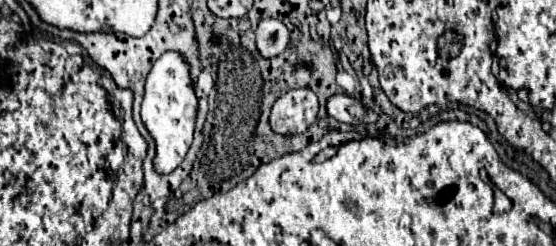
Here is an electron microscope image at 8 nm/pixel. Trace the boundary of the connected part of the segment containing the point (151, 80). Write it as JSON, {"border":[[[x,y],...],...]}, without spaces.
{"border":[[[166,51],[152,67],[146,79],[146,93],[142,101],[142,121],[156,141],[154,169],[158,173],[172,173],[184,159],[194,133],[198,99],[194,95],[190,67],[178,51]]]}

